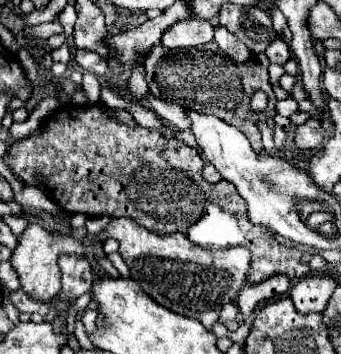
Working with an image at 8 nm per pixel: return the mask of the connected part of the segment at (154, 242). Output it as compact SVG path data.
M125 217L111 219L103 231L97 235L87 235L85 243L105 243L107 239L115 239L119 243L119 255L127 263L131 277L147 295L151 295L151 299L179 315L201 321L207 331L211 331L219 321L221 307L235 301L249 271L249 251L245 247L205 251L189 243L189 239L185 239L181 233L157 235L139 229L133 219Z

